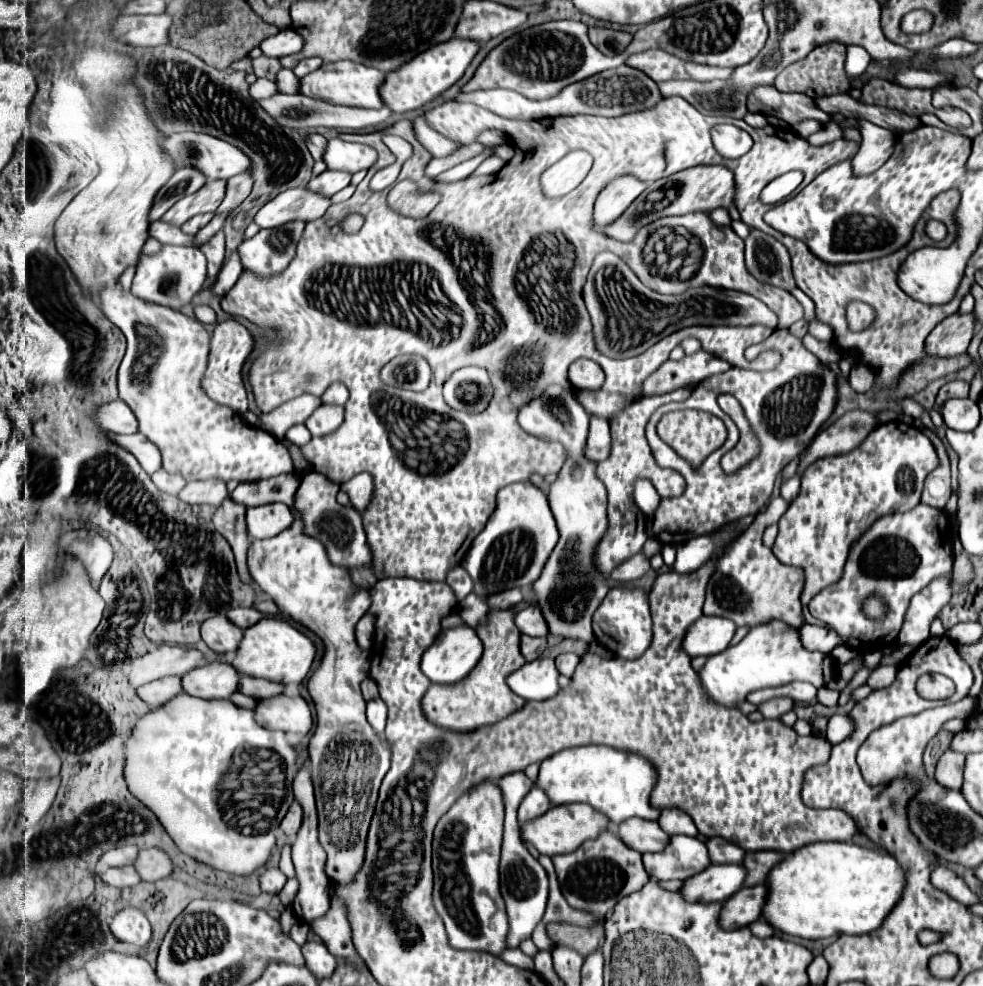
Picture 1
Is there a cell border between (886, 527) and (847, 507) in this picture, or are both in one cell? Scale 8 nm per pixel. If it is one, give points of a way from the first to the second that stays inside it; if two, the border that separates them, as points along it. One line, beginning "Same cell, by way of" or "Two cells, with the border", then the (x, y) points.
Two cells, with the border (828, 587), (840, 581), (852, 545), (859, 541), (860, 537), (878, 519), (894, 513), (911, 511), (921, 502)

